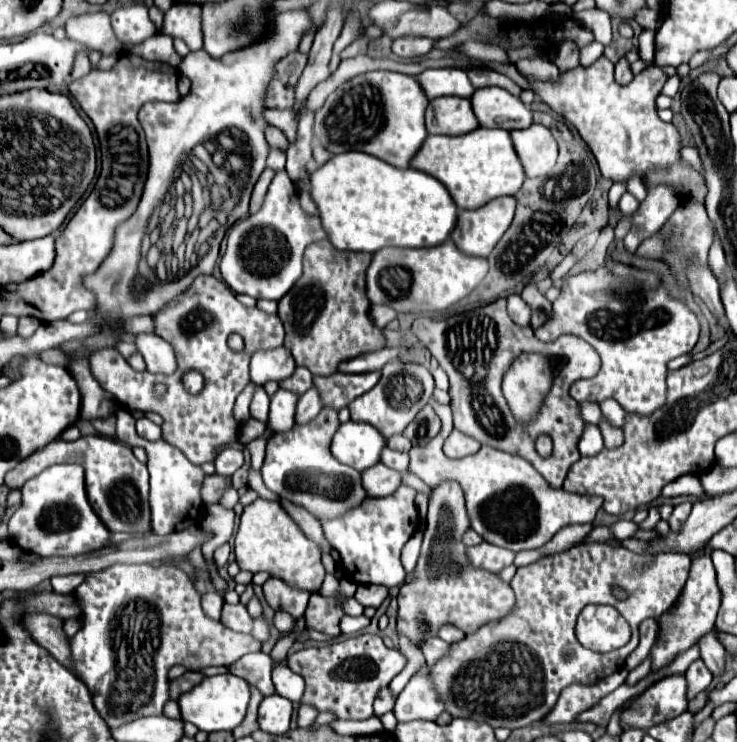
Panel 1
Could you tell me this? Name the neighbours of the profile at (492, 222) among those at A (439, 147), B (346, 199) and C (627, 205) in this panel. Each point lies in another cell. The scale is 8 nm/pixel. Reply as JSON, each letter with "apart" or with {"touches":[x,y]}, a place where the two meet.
{"A":{"touches":[486,202]},"B":{"touches":[456,224]},"C":"apart"}

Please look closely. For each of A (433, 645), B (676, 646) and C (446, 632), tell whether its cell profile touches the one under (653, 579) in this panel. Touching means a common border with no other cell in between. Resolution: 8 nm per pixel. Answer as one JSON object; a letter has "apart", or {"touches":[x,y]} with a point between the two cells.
{"A":{"touches":[440,656]},"B":{"touches":[681,589]},"C":{"touches":[458,640]}}

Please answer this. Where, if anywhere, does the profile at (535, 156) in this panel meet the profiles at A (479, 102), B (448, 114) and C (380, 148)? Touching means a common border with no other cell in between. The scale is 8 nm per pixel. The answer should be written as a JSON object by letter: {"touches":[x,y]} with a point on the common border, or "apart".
{"A":{"touches":[521,128]},"B":"apart","C":"apart"}

